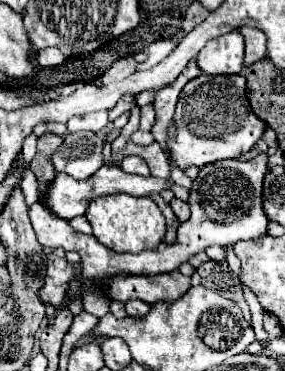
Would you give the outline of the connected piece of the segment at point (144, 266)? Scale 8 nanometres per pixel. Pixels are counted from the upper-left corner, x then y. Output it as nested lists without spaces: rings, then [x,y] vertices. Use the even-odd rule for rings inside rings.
[[[261,153],[255,159],[249,161],[223,161],[223,163],[211,163],[201,169],[199,177],[193,181],[189,207],[191,217],[179,225],[177,241],[173,245],[161,243],[157,249],[147,249],[141,253],[113,253],[107,251],[101,243],[95,243],[93,235],[83,235],[71,229],[71,225],[65,219],[59,219],[57,215],[51,215],[47,207],[41,203],[35,203],[29,207],[31,225],[37,233],[37,241],[43,247],[63,247],[65,251],[79,251],[81,265],[83,265],[83,277],[85,277],[85,295],[83,295],[83,307],[87,313],[95,317],[103,317],[109,313],[109,299],[99,289],[99,281],[105,281],[111,275],[117,273],[133,273],[133,275],[157,275],[157,273],[169,273],[175,271],[181,263],[185,263],[191,255],[203,251],[209,245],[233,245],[241,239],[255,239],[265,235],[267,231],[267,217],[263,215],[261,207],[261,189],[263,189],[263,177],[267,171],[267,155]]]

